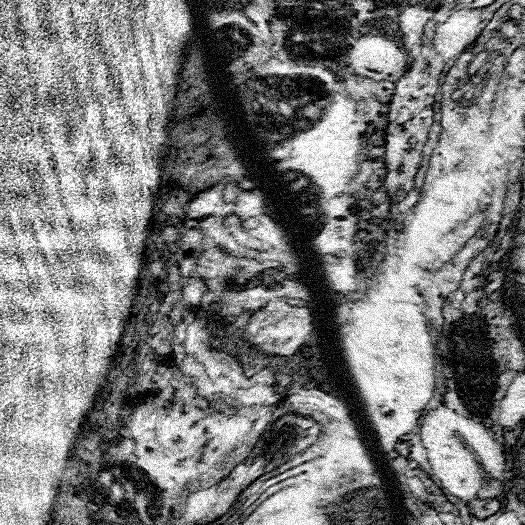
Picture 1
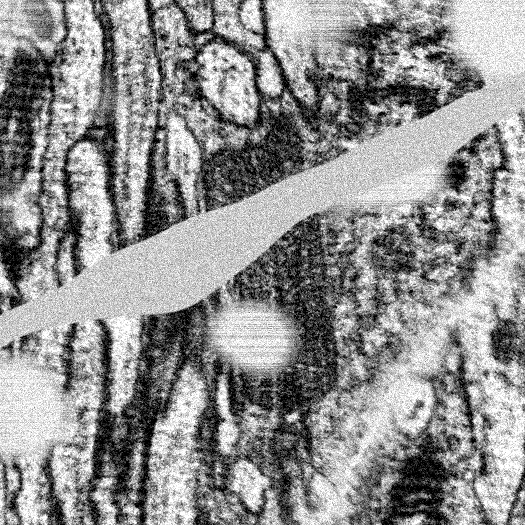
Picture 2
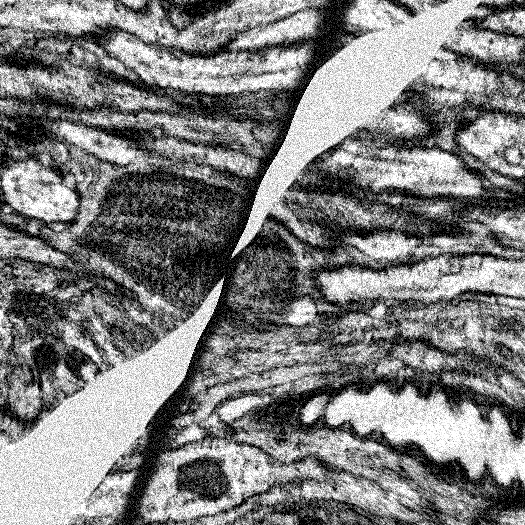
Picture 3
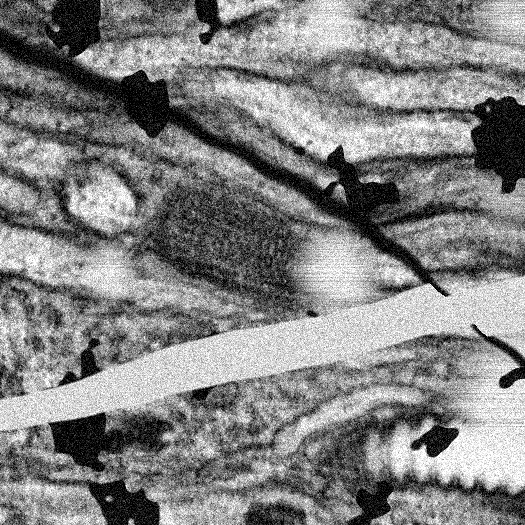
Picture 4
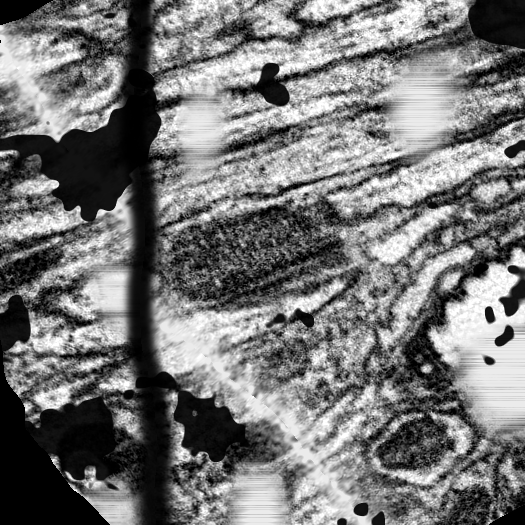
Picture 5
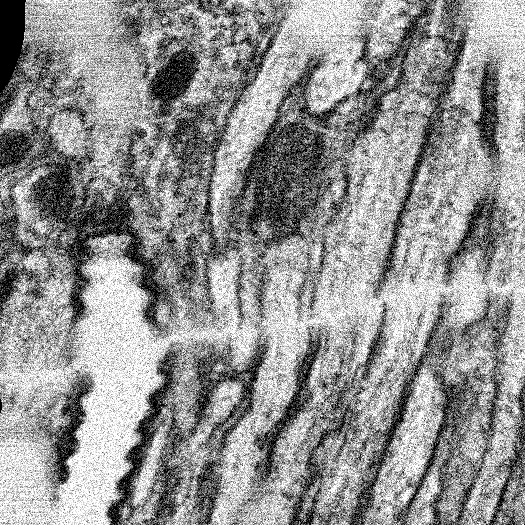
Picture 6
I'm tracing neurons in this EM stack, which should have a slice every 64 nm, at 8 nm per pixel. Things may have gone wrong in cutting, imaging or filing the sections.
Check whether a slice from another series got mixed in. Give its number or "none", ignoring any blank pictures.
1

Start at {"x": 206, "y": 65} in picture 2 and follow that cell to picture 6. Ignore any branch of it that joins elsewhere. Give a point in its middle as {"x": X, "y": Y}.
{"x": 330, "y": 82}

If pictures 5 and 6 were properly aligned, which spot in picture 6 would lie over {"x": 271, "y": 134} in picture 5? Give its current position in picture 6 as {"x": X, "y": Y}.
{"x": 384, "y": 280}

